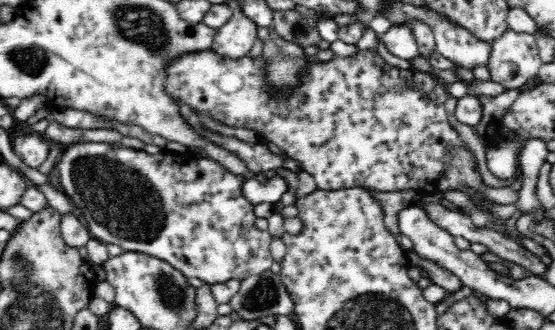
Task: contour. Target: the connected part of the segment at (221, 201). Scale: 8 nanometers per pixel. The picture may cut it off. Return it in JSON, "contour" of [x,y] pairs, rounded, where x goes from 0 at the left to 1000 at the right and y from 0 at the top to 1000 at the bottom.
{"contour":[[[155,430],[121,442],[110,473],[110,485],[99,500],[103,500],[103,515],[106,515],[108,561],[114,567],[114,585],[128,609],[137,642],[160,694],[160,709],[164,709],[168,724],[191,739],[211,739],[223,761],[256,764],[263,773],[297,788],[312,812],[326,821],[337,842],[360,842],[368,858],[373,855],[380,864],[391,861],[391,855],[409,855],[409,848],[420,848],[420,842],[436,852],[445,836],[476,827],[494,797],[486,761],[488,706],[483,697],[470,700],[459,688],[456,673],[463,667],[465,655],[459,652],[456,636],[458,618],[449,615],[441,603],[436,576],[440,548],[445,542],[440,533],[416,524],[398,494],[373,473],[350,476],[339,464],[330,470],[312,458],[268,467],[258,452],[231,448],[216,433],[204,439],[191,430]]]}

